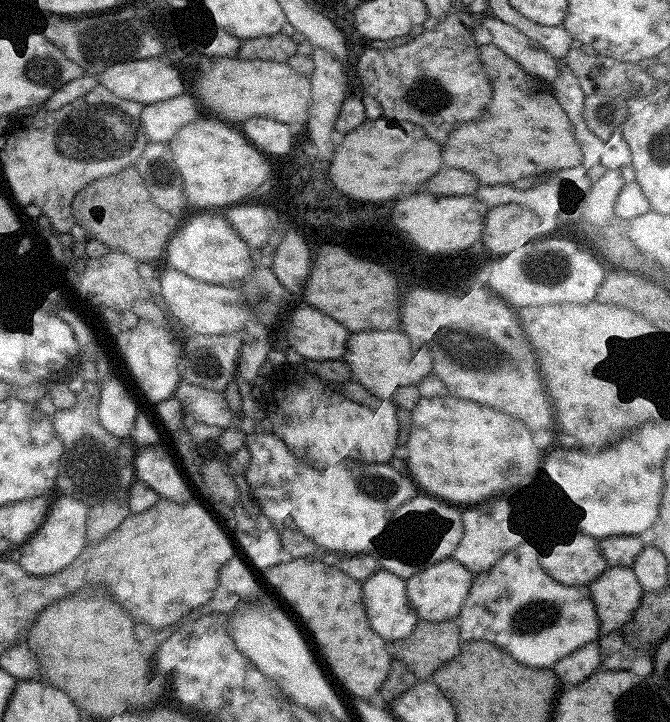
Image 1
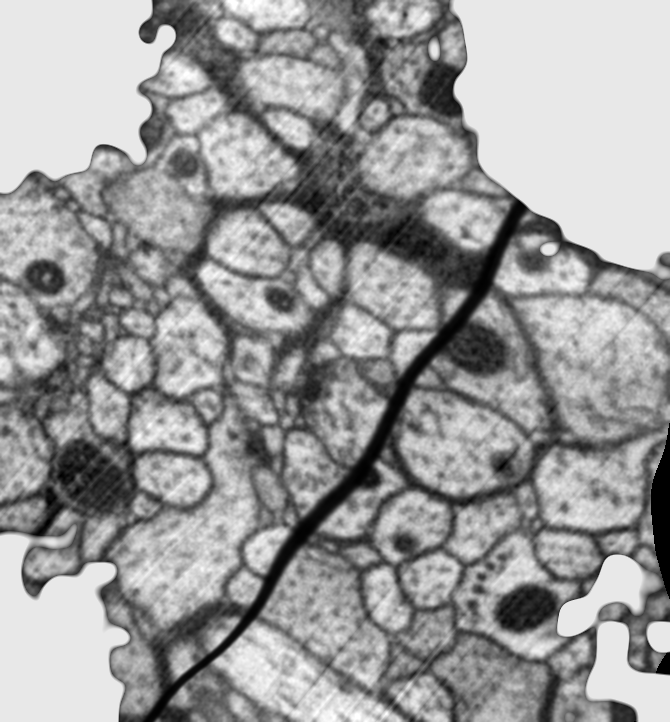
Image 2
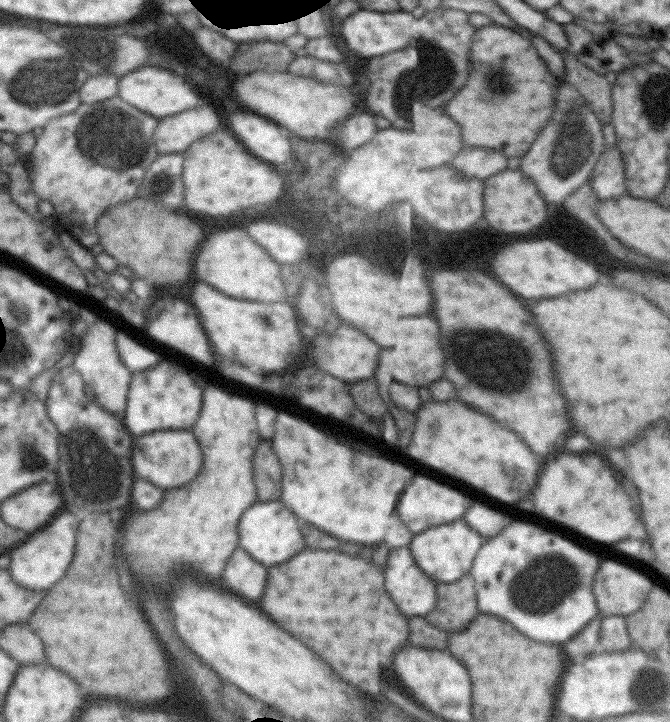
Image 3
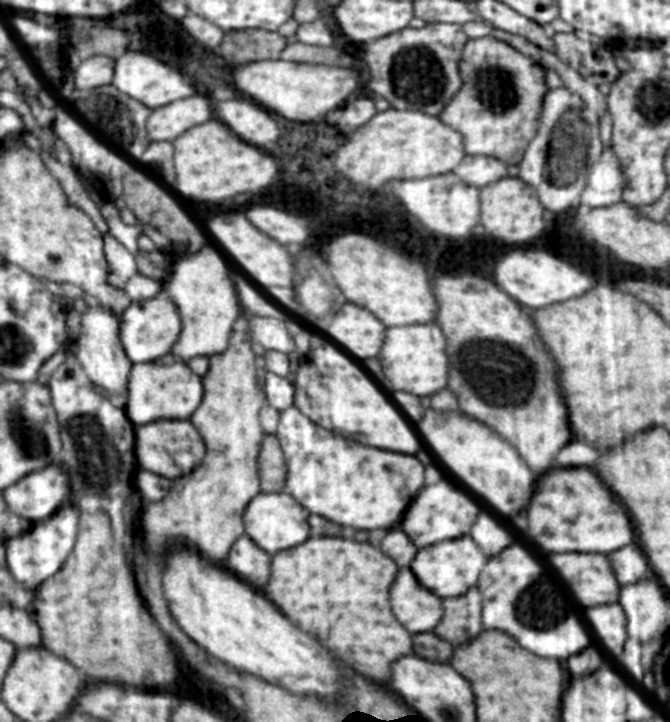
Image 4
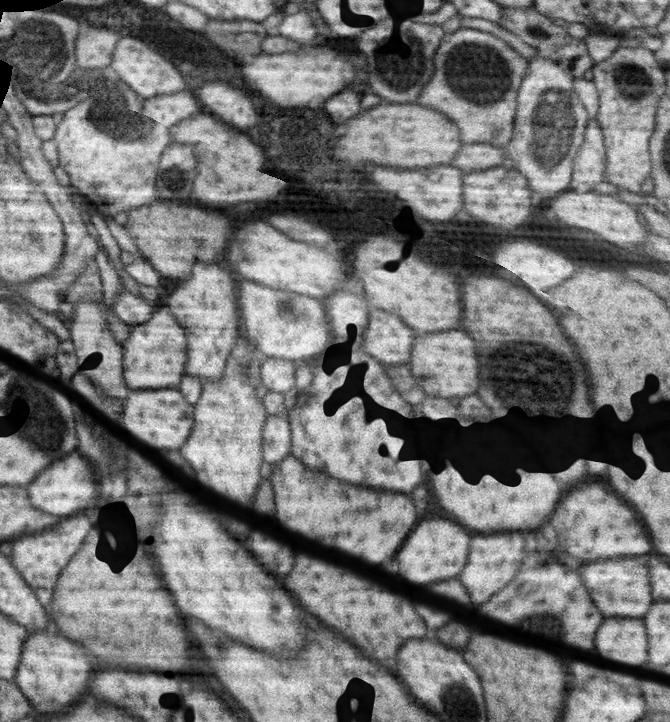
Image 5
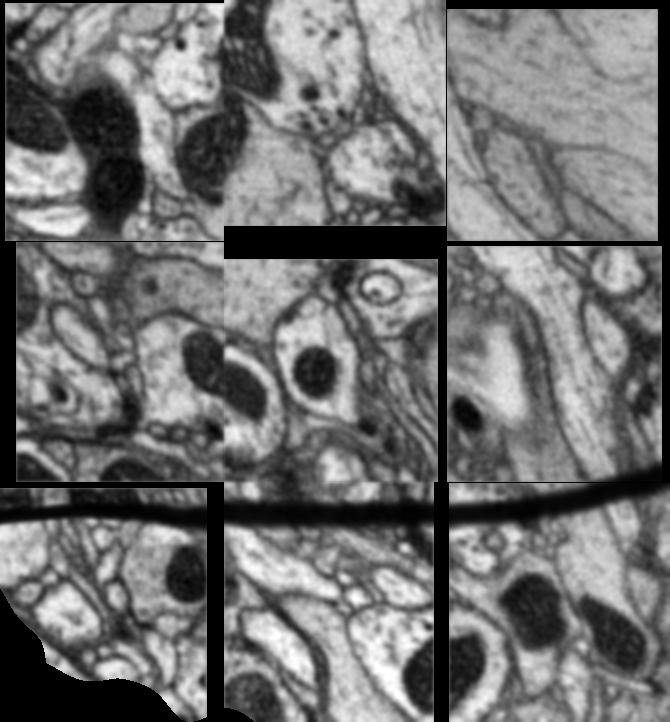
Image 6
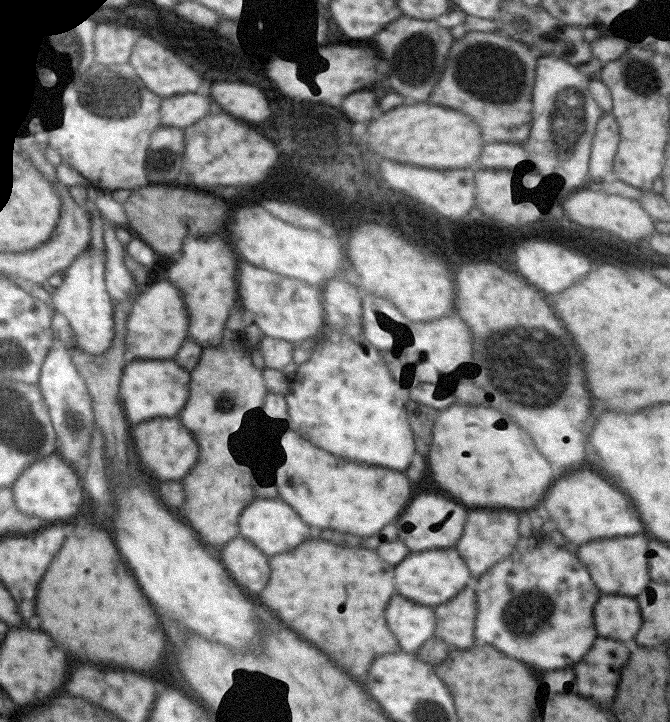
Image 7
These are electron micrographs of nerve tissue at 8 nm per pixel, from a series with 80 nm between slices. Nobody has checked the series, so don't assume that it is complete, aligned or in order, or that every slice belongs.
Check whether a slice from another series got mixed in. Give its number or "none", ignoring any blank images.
6

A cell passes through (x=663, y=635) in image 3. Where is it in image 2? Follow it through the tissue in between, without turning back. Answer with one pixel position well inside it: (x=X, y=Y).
(x=635, y=632)

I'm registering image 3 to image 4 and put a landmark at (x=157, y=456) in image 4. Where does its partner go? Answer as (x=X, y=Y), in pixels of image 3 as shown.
(x=155, y=463)

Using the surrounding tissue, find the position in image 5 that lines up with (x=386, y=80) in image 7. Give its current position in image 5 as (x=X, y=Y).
(x=369, y=79)

